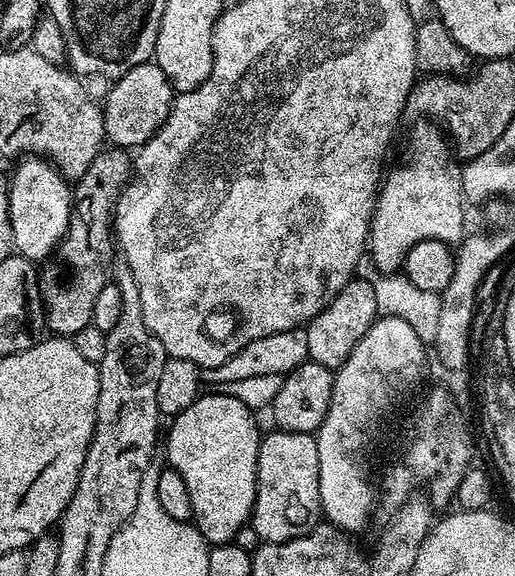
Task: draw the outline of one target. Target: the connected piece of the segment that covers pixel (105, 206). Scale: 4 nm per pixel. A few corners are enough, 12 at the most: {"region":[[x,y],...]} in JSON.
{"region":[[104,148],[75,179],[66,269],[45,285],[46,326],[92,325],[110,280],[114,211],[133,173],[124,148]]}

